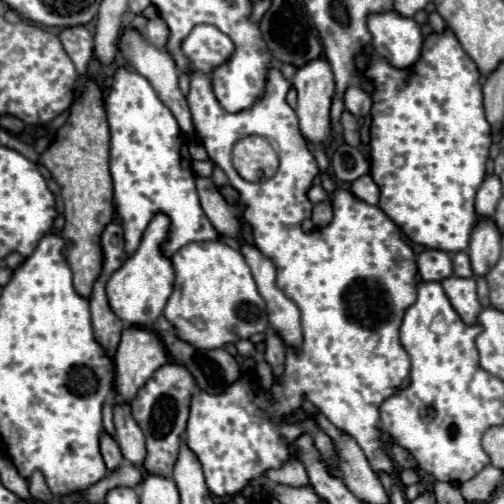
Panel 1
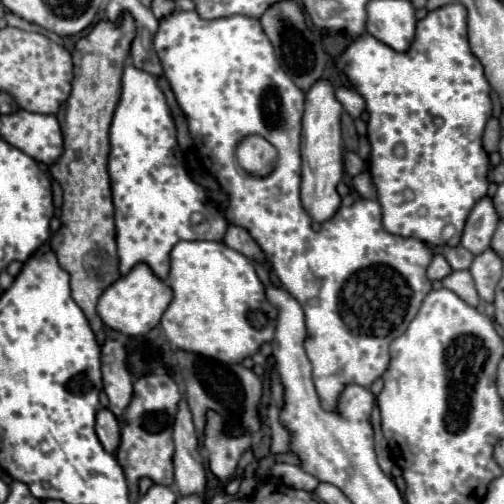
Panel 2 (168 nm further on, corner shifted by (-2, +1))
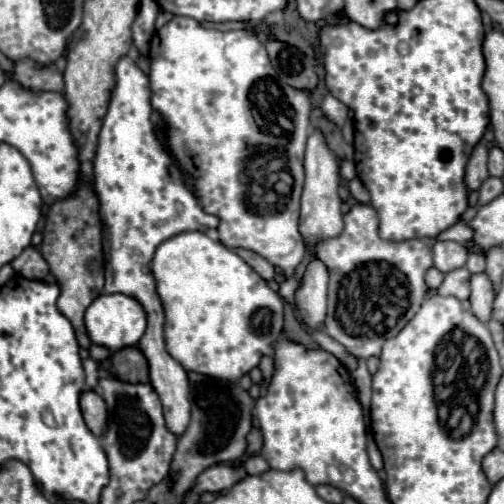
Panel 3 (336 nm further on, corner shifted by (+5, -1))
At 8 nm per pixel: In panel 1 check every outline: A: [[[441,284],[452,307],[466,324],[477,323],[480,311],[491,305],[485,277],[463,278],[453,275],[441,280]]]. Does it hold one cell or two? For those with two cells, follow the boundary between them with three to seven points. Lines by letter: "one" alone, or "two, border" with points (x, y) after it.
A: two, border (475, 277), (477, 298), (483, 307)

